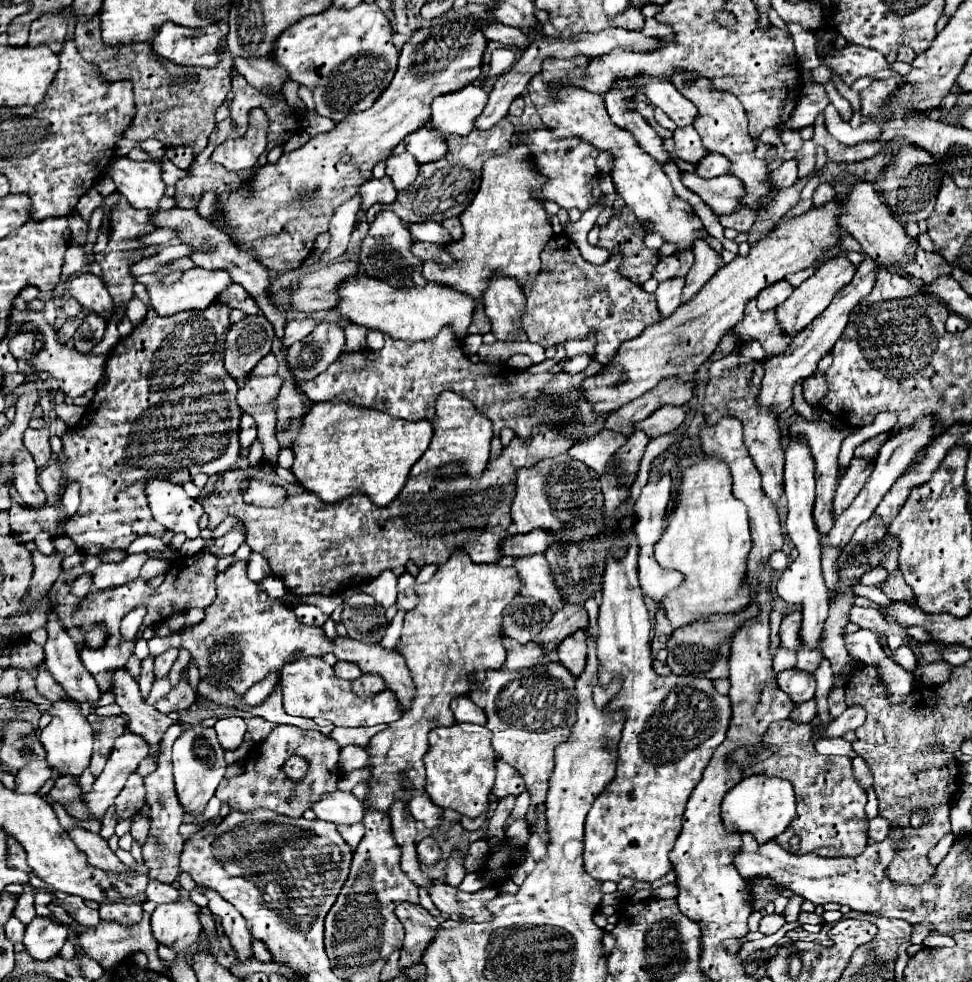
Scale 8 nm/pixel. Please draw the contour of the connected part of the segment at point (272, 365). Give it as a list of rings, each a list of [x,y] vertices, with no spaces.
[[[270,353],[268,357],[264,357],[264,359],[256,365],[256,369],[252,369],[252,373],[250,373],[248,377],[266,377],[266,375],[274,375],[276,369],[278,369],[278,361],[276,361],[276,357]]]

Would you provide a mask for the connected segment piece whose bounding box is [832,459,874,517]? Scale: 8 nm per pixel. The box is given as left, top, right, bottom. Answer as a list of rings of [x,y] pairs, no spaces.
[[[852,459],[850,461],[834,495],[834,505],[832,505],[834,517],[842,515],[850,507],[850,503],[856,499],[856,495],[868,481],[872,469],[874,469],[874,459]]]

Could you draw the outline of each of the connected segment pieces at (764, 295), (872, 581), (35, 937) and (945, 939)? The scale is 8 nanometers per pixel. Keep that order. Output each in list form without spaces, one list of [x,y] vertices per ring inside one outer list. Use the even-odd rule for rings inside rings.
[[[786,279],[780,281],[780,283],[770,285],[768,289],[762,289],[760,295],[756,297],[756,301],[758,301],[758,309],[760,309],[760,311],[774,309],[776,305],[784,303],[784,301],[792,295],[792,289],[794,289],[794,287],[792,287]]]
[[[874,567],[862,577],[862,585],[880,585],[884,579],[888,579],[888,571],[884,567]]]
[[[36,917],[28,927],[24,935],[24,945],[30,957],[36,961],[46,961],[50,957],[56,957],[66,941],[68,927],[54,923],[44,917]]]
[[[930,933],[922,945],[924,947],[948,947],[948,945],[952,945],[952,937],[944,935],[944,933]]]

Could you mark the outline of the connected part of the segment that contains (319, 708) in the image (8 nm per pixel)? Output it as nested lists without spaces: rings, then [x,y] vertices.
[[[300,657],[280,671],[280,687],[284,695],[284,711],[290,715],[310,717],[310,719],[328,719],[332,725],[340,727],[372,727],[372,725],[388,725],[400,717],[398,699],[392,691],[382,691],[372,699],[360,699],[352,693],[348,681],[338,679],[334,669],[326,665],[322,659]]]

